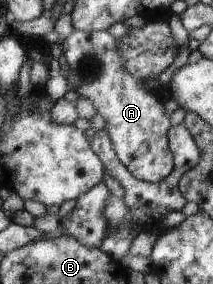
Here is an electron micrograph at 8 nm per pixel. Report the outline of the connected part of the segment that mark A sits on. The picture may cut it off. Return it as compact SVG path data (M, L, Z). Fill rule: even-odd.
M75 30L62 42L64 58L68 62L69 72L67 76L68 89L75 89L80 97L87 97L107 122L105 129L109 131L118 158L125 166L142 181L157 182L169 176L174 165L174 151L170 149L168 137L171 126L170 115L165 112L165 102L161 102L158 91L145 90L143 83L134 74L131 74L125 66L122 56L118 52L118 40L108 31Z

